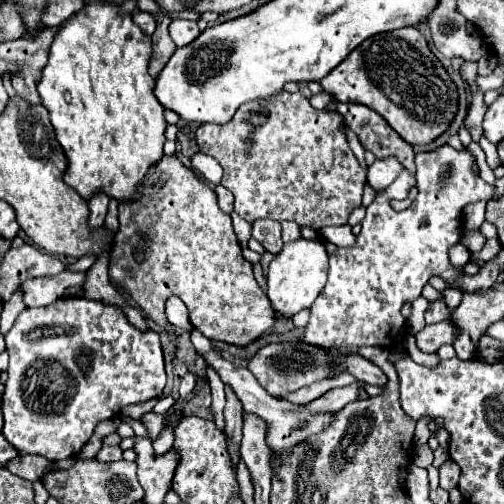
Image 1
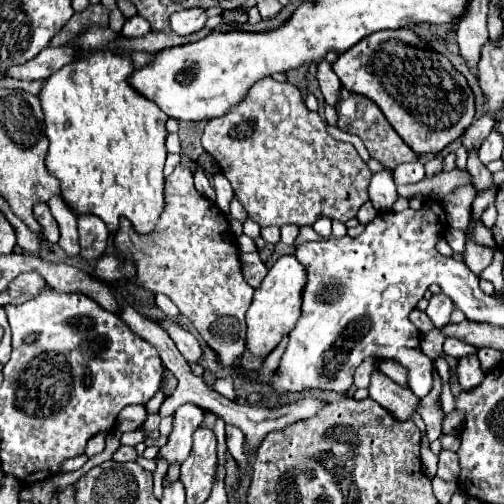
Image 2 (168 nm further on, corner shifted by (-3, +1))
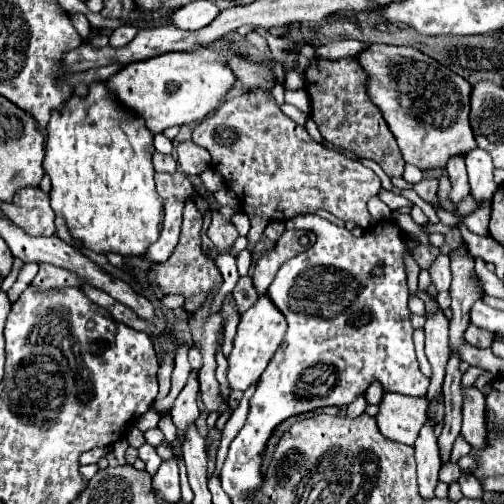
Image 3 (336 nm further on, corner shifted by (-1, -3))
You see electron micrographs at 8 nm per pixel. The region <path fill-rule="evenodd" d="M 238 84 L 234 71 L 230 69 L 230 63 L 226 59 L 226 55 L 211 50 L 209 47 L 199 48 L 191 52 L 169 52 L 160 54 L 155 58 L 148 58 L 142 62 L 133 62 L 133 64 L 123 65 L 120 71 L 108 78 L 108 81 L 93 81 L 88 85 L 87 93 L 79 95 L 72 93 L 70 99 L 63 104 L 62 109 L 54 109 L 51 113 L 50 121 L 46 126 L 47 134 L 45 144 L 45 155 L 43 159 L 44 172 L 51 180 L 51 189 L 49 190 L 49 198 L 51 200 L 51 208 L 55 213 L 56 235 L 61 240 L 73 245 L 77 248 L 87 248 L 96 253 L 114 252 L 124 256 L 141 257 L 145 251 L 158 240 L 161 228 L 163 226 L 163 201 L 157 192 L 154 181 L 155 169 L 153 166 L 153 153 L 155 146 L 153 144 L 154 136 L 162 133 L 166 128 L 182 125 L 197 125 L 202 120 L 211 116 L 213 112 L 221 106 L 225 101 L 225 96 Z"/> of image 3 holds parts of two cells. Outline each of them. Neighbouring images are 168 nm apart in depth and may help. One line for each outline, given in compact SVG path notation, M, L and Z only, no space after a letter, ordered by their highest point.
M204 47L191 52L169 52L123 65L108 78L107 84L120 103L141 116L156 135L172 126L197 125L211 116L238 80L226 55Z
M93 81L87 93L72 93L62 109L54 109L46 126L44 172L51 180L49 198L55 213L56 235L77 248L141 257L158 240L163 226L163 201L157 192L153 166L153 131L141 116L125 107L107 81Z

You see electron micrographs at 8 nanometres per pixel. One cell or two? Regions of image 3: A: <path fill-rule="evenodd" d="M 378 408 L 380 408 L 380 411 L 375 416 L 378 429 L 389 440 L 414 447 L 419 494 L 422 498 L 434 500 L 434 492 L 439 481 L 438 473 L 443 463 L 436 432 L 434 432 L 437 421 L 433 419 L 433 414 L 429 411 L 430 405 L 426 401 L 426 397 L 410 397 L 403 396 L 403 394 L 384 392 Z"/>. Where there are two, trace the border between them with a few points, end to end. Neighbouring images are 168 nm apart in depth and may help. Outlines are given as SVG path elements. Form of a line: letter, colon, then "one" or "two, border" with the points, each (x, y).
A: two, border (428, 410), (425, 413), (423, 423), (413, 446)

